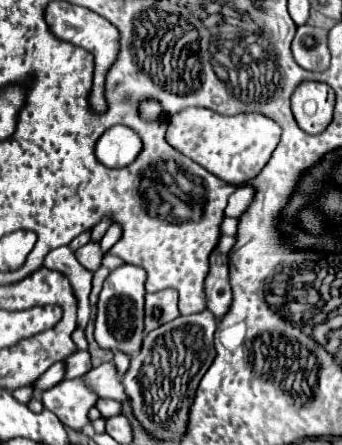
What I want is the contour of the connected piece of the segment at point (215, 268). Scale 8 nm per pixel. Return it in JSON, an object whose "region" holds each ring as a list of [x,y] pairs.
{"region":[[[221,236],[219,246],[211,254],[209,272],[203,282],[203,292],[207,300],[207,310],[215,314],[215,318],[223,318],[225,310],[231,302],[231,286],[229,286],[229,252],[233,248],[233,236]]]}

